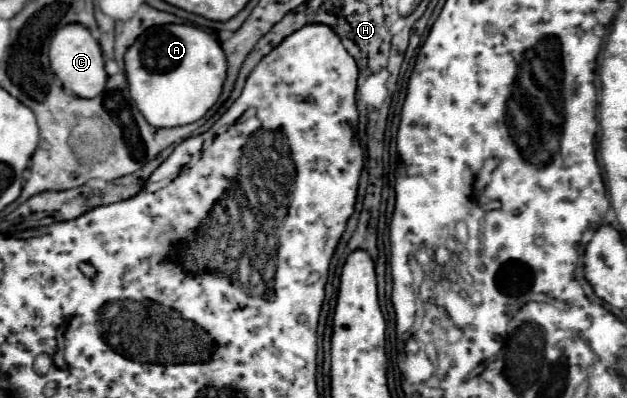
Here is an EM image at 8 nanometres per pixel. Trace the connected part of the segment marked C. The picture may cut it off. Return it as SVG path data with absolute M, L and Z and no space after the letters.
M79 23L61 27L51 39L49 59L51 59L51 69L59 77L63 87L73 91L75 95L91 99L91 97L97 97L105 89L107 73L105 73L105 65L103 65L103 51L87 27L83 27Z

